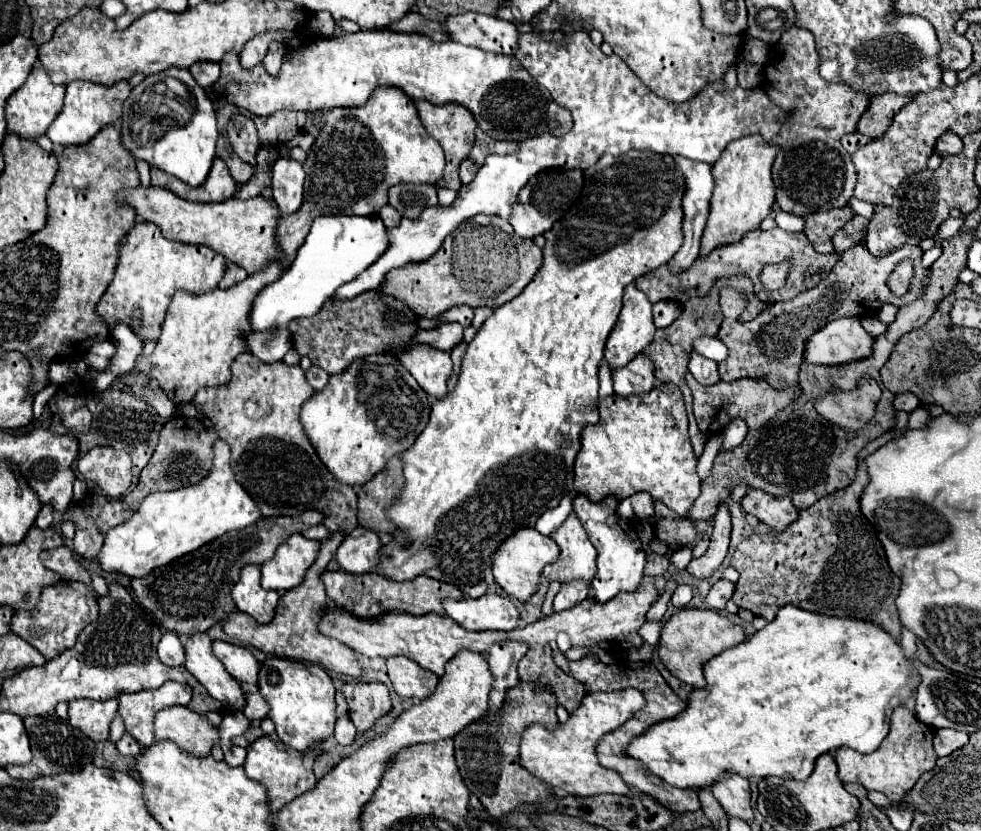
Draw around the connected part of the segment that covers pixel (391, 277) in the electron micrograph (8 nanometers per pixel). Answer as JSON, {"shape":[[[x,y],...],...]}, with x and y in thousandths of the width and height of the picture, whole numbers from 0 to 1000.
{"shape":[[[488,258],[460,279],[441,310],[399,325],[386,344],[386,354],[413,363],[429,383],[443,383],[468,366],[509,371],[543,337],[551,313],[551,298],[547,298],[543,289],[527,284],[509,260]]]}

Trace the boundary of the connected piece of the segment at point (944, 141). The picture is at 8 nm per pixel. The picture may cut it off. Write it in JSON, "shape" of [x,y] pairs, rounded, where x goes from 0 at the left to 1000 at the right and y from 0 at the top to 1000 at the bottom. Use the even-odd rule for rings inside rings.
{"shape":[[[961,161],[957,168],[955,168],[955,176],[953,176],[955,185],[957,188],[973,188],[973,185],[980,185],[982,183],[982,171],[976,161]]]}

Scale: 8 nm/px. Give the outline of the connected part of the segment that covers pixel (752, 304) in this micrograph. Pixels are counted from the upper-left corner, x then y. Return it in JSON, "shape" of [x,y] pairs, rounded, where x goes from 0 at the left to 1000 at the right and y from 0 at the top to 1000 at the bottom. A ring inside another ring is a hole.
{"shape":[[[766,354],[766,356],[764,356],[764,361],[761,361],[761,368],[759,368],[759,373],[755,375],[755,380],[753,380],[751,385],[753,385],[753,387],[768,385],[768,383],[770,383],[770,380],[772,380],[772,378],[774,378],[774,375],[780,371],[780,368],[782,368],[780,363],[772,361],[772,359],[770,359],[770,354]]]}

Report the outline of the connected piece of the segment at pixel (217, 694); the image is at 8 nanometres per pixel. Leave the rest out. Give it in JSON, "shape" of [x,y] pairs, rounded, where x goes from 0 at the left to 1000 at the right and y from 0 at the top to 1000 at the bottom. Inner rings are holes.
{"shape":[[[211,763],[195,765],[189,773],[189,787],[189,804],[211,828],[219,842],[240,854],[250,852],[250,833],[246,823],[221,794],[215,782],[215,768]]]}

